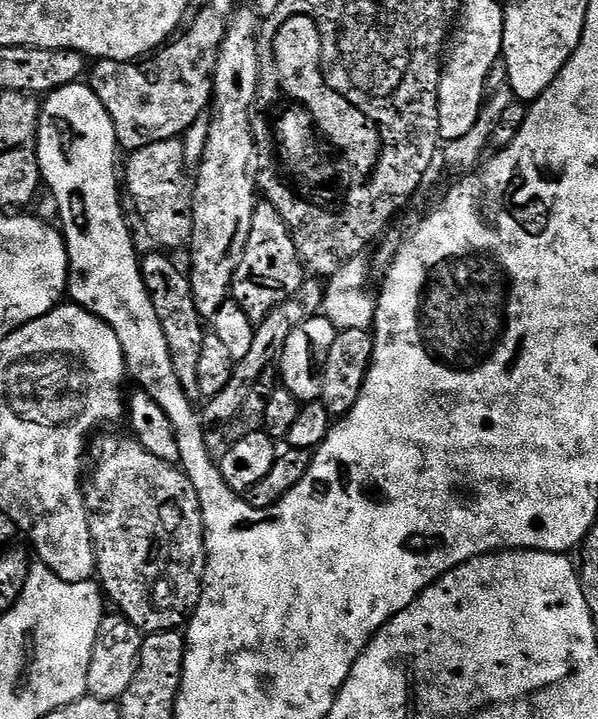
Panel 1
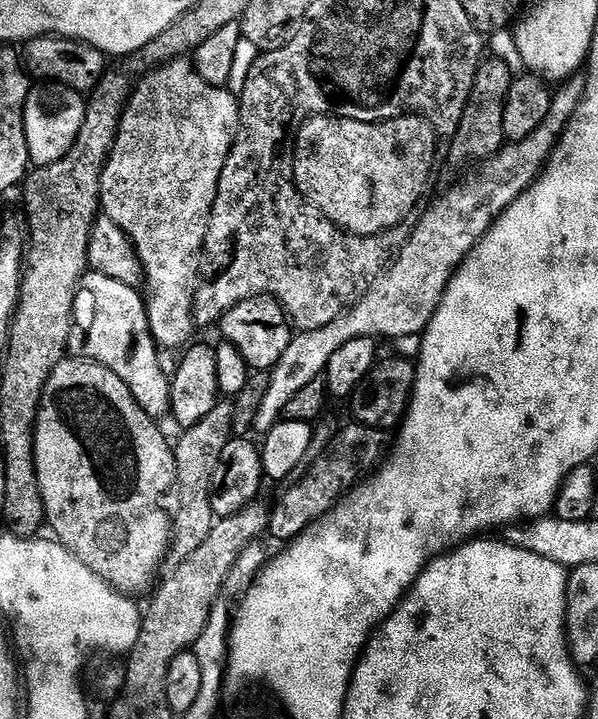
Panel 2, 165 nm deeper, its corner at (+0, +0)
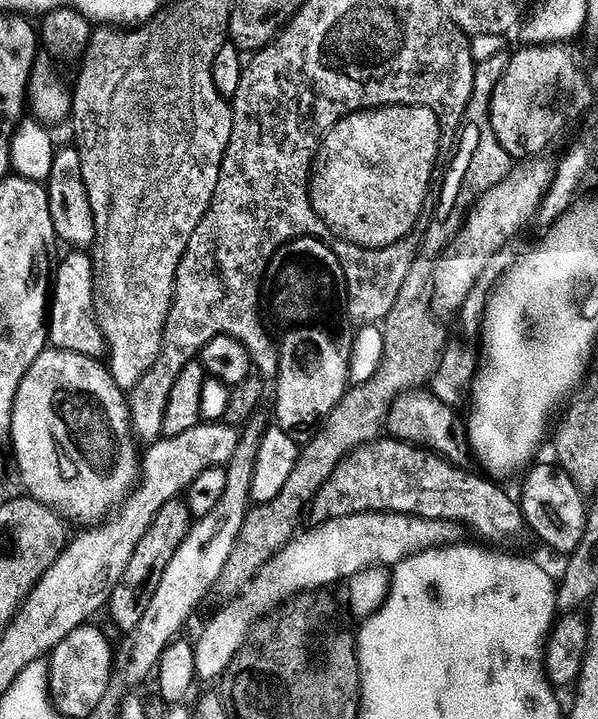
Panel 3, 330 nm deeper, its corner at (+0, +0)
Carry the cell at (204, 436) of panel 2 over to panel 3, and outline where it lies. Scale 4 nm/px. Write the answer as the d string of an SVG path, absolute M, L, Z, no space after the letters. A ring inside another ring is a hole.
M183 499L168 501L158 510L153 524L138 543L126 572L122 574L121 580L112 592L110 601L112 620L122 631L128 634L135 633L139 622L142 621L143 612L148 608L148 604L159 588L159 583L162 582L163 575L166 574L166 568L170 566L171 559L187 540L193 525L192 511L189 510Z

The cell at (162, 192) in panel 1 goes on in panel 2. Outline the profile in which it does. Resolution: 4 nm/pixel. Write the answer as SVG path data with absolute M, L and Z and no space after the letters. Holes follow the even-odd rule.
M181 58L179 60L169 60L167 64L161 64L158 68L145 71L144 76L136 84L136 89L131 89L130 95L124 106L124 113L120 119L120 132L116 136L116 141L112 147L112 152L108 155L106 166L102 170L100 179L100 206L105 217L116 223L122 231L132 240L136 253L143 264L143 279L148 282L148 292L146 290L146 301L148 309L149 326L153 338L161 349L180 348L184 350L189 347L194 333L194 313L196 311L196 290L202 283L202 257L205 255L204 243L206 234L210 226L210 218L214 210L214 202L218 194L218 186L222 178L223 168L227 164L228 156L235 146L236 136L242 131L240 126L240 101L235 95L228 93L227 87L215 88L213 84L207 84L200 77L199 71L191 59Z

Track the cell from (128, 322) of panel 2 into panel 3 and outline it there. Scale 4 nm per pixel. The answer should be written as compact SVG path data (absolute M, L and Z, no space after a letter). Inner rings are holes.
M72 252L59 261L54 272L52 315L49 341L53 347L68 348L84 355L95 355L105 345L99 327L94 321L96 310L96 281L91 258L82 252Z

